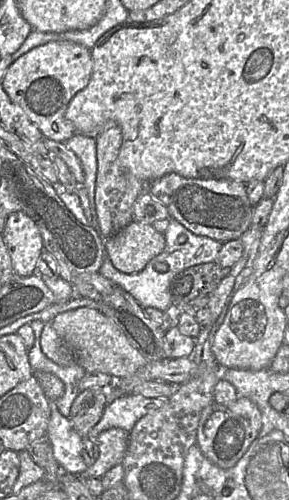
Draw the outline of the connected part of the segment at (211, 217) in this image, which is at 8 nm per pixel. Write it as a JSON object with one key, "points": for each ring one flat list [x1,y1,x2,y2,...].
{"points":[[170,173,150,183,147,190,167,207,170,217,196,235,224,243,240,239,252,225,254,206,248,199,246,184,240,181,185,178]]}

